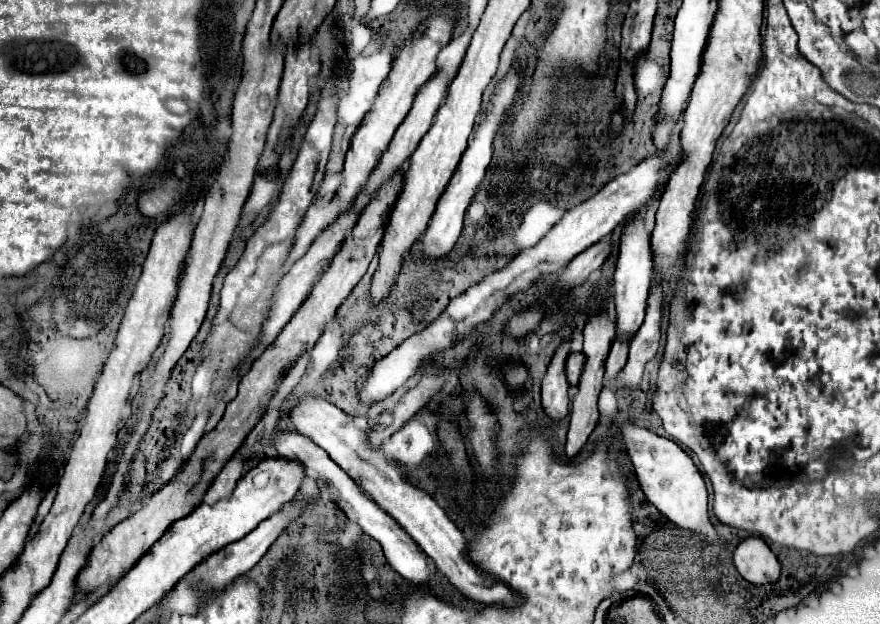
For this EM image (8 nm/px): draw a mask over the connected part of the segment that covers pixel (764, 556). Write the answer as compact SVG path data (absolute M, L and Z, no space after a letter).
M749 537L737 545L733 553L733 563L739 575L753 585L775 583L781 575L779 559L759 537Z

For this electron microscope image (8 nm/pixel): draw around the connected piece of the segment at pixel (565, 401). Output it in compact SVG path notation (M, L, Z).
M565 341L557 347L541 385L543 409L551 419L563 419L569 415L569 397L567 397L567 375L565 375L565 359L571 351L571 341Z

